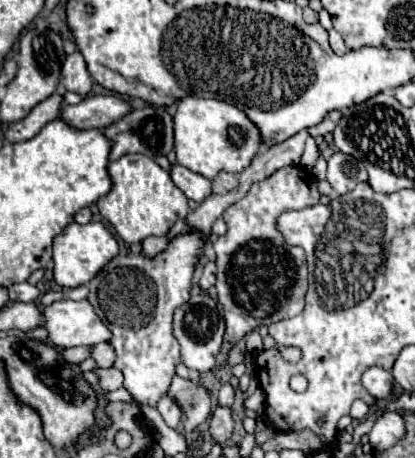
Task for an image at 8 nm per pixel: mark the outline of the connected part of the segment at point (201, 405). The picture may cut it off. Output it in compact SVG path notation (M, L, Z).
M174 376L168 388L168 396L180 406L184 412L186 430L196 430L212 412L212 394L206 386L192 382L190 378Z

